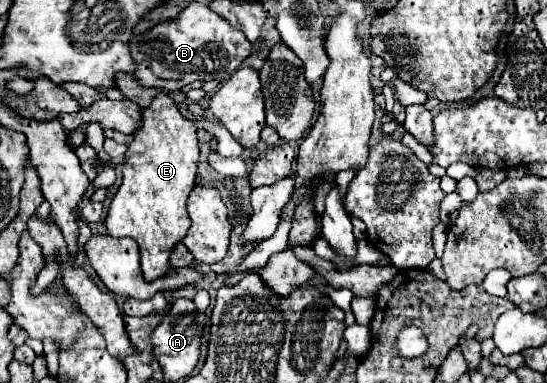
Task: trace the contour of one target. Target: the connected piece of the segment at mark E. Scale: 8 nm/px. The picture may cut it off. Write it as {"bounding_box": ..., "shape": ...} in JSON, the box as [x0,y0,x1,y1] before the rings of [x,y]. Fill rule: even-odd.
{"bounding_box":[106,92,198,282],"shape":[[[162,92],[142,112],[142,128],[134,132],[134,142],[124,154],[124,182],[118,188],[106,216],[108,234],[114,238],[134,238],[140,246],[140,264],[146,282],[154,282],[170,272],[170,254],[190,228],[186,200],[194,188],[198,168],[196,124],[186,120],[174,100]]]}

